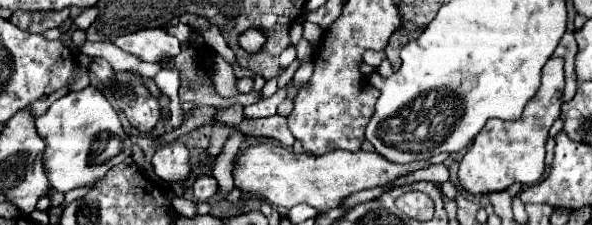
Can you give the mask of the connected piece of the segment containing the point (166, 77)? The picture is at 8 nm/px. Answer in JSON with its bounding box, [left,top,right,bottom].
[155,69,181,129]

